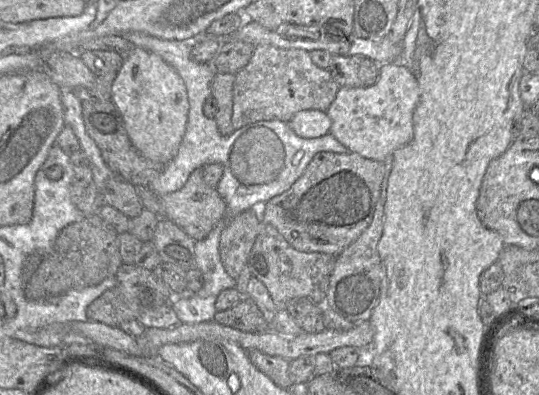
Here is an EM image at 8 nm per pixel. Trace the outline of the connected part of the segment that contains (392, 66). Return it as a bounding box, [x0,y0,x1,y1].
[326,62,420,162]

